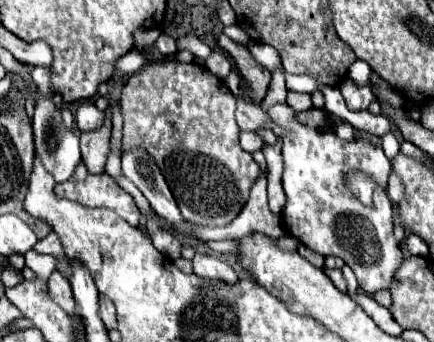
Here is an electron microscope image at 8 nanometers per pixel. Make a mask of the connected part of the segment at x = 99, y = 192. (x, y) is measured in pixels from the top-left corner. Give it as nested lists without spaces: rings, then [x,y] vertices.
[[[82,162],[72,174],[72,180],[56,184],[56,196],[74,200],[88,208],[110,208],[132,226],[138,226],[140,222],[140,212],[132,196],[124,192],[106,172],[90,174]]]

